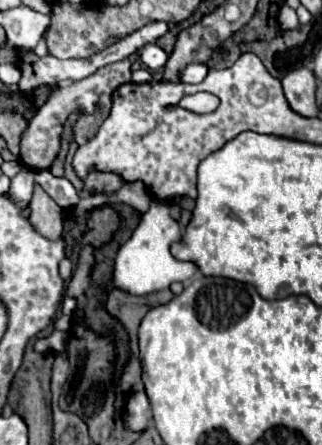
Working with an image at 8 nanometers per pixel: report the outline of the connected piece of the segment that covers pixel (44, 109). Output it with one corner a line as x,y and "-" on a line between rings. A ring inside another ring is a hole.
137,55
129,57
129,59
123,59
123,61
117,61
117,63
111,63
111,65
105,65
101,67
97,73
93,73
91,77
87,79
81,79
81,81
71,81
71,83
65,83
61,85
59,89
55,89
47,101
37,107
35,115
29,119
25,131
21,133
21,149
19,149
19,163
31,171
41,171
41,169
49,169
57,151
59,151
59,145
61,145
61,133
63,133
63,125
69,117
71,111
75,109
81,109
81,113
89,113
89,111
95,111
95,105
99,101
99,95
101,93
113,93
119,85
123,83
129,83
131,81
131,63
137,59

